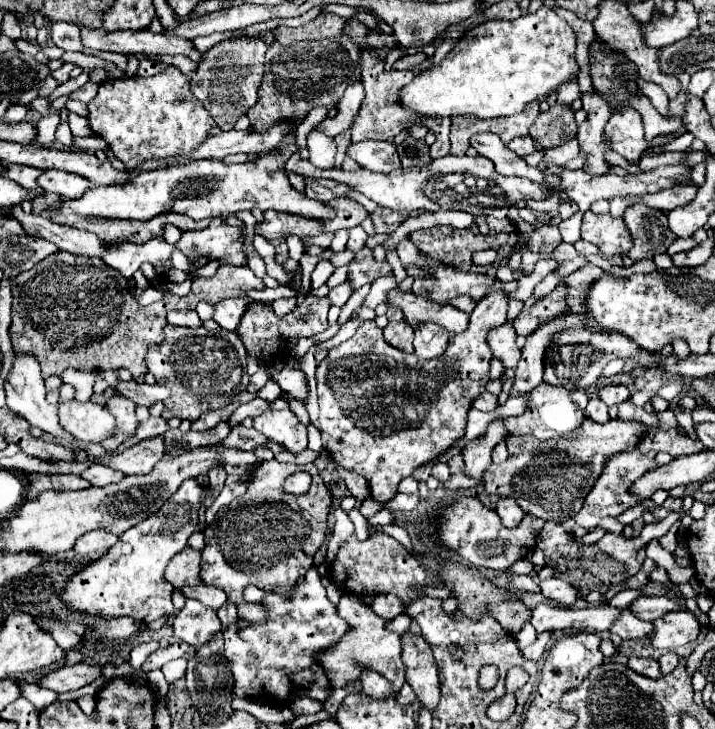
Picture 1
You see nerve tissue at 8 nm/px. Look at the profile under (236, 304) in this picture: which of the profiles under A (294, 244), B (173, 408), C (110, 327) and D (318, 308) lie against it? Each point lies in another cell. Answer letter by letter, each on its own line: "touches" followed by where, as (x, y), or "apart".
A: apart
B: touches (227, 329)
C: apart
D: touches (241, 314)

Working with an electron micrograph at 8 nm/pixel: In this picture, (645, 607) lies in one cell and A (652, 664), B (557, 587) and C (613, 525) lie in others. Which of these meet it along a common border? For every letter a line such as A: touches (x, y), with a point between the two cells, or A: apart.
A: apart
B: apart
C: apart

